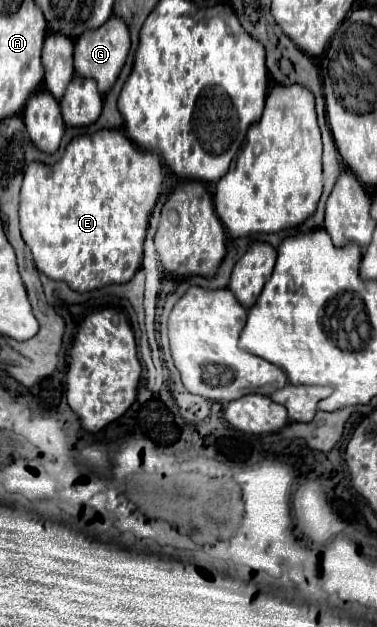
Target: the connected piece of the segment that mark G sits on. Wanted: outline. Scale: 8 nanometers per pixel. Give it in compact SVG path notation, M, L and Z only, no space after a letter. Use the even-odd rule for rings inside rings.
M110 18L106 20L98 30L86 30L86 34L82 34L76 44L74 44L74 68L76 74L82 74L84 78L94 78L98 84L100 94L106 94L112 84L116 82L126 56L130 52L130 32L126 22L122 22L122 18Z

